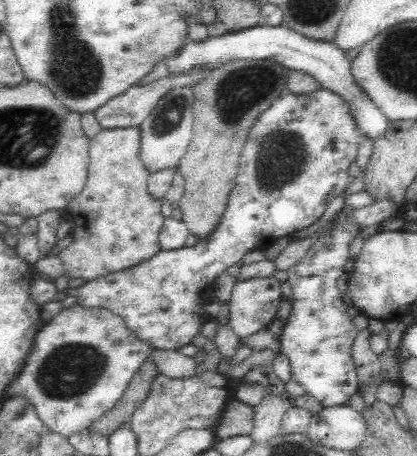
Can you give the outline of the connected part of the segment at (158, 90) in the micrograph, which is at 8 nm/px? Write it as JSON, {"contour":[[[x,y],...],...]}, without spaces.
{"contour":[[[200,70],[196,74],[192,72],[170,76],[141,88],[132,86],[122,94],[114,96],[108,103],[99,106],[93,112],[96,122],[103,129],[140,126],[168,90],[172,90],[174,86],[193,88],[210,71]]]}

